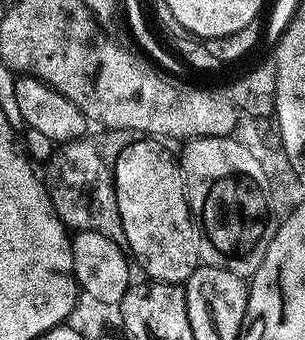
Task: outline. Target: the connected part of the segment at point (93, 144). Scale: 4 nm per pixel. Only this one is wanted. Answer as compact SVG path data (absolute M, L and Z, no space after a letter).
M108 129L93 138L79 138L60 144L46 162L43 173L44 185L54 211L68 230L83 232L95 230L126 246L125 229L121 224L117 206L115 171L121 151L137 139L131 129Z

